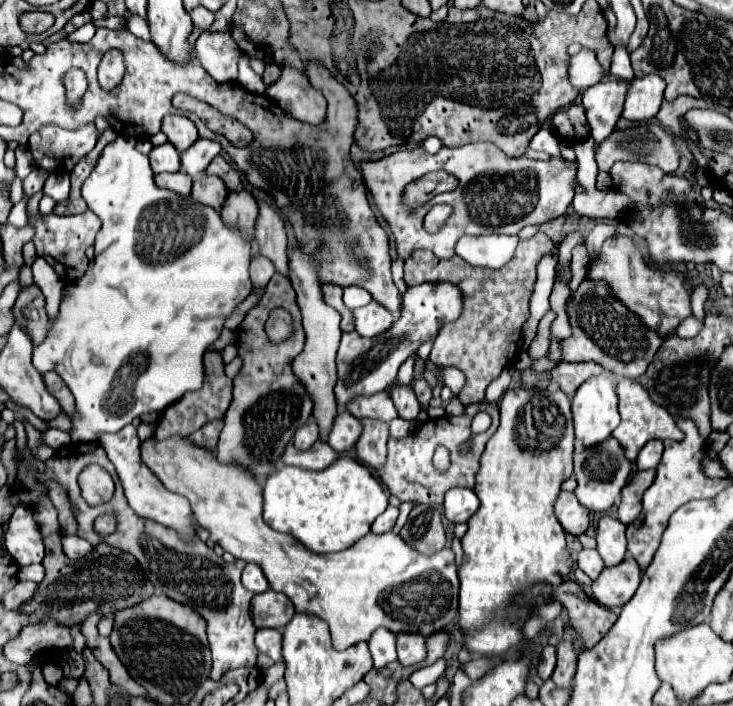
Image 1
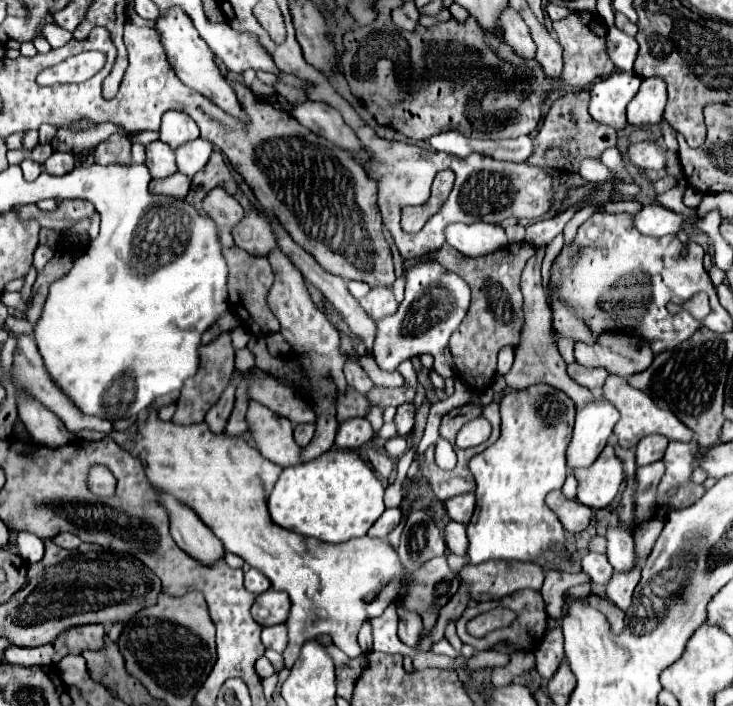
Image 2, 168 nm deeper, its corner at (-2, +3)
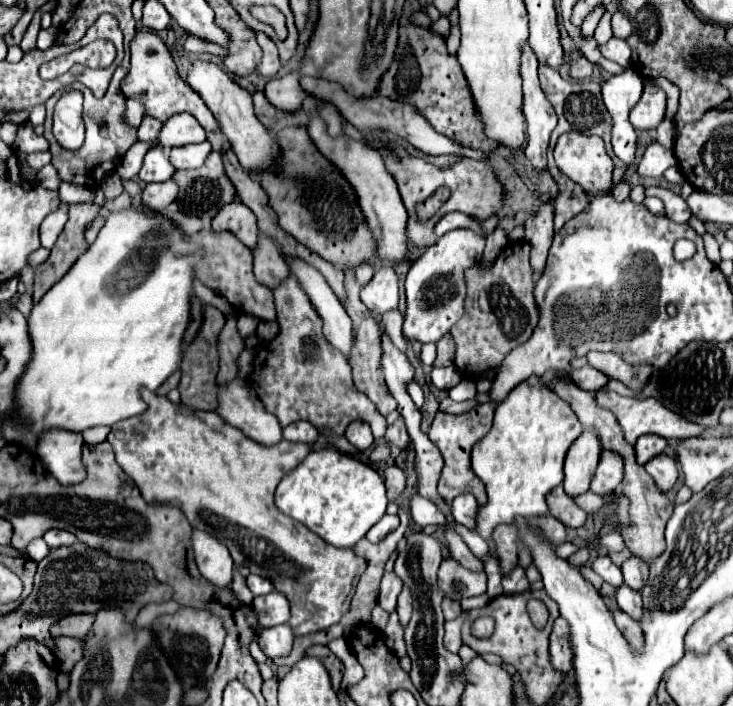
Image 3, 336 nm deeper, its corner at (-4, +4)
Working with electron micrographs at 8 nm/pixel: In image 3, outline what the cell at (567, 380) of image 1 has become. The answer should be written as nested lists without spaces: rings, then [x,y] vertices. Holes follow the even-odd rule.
[[[584,366],[580,370],[572,370],[572,382],[578,386],[578,388],[584,388],[588,392],[592,390],[600,390],[602,386],[606,386],[608,382],[608,376],[598,372],[596,368],[592,366]]]

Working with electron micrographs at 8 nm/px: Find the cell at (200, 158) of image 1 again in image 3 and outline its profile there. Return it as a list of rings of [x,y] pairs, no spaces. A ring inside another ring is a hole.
[[[202,142],[202,144],[188,144],[188,146],[180,146],[180,148],[172,148],[170,152],[170,162],[176,170],[190,170],[190,168],[200,168],[200,164],[204,164],[206,156],[210,154],[210,142]]]

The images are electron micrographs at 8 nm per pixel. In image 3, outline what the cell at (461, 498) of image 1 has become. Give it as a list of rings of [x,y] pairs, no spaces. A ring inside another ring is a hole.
[[[460,494],[452,502],[452,516],[458,524],[466,526],[468,530],[476,528],[476,512],[478,512],[478,502],[472,494]]]

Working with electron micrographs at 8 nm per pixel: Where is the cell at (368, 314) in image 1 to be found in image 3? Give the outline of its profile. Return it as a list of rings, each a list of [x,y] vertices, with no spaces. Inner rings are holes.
[[[390,264],[380,266],[360,292],[362,302],[374,312],[384,314],[398,308],[398,274]]]

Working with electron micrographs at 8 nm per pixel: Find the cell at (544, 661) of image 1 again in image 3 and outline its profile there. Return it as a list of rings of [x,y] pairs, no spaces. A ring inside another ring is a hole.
[[[560,616],[554,622],[552,634],[550,634],[550,658],[552,658],[552,666],[566,674],[572,670],[572,650],[568,644],[568,622]]]

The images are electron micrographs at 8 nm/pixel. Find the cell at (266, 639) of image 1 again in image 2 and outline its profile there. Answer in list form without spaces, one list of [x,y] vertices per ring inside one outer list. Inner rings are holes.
[[[274,625],[274,627],[264,627],[262,629],[262,643],[264,647],[270,647],[278,653],[282,653],[288,645],[288,629],[286,625]]]

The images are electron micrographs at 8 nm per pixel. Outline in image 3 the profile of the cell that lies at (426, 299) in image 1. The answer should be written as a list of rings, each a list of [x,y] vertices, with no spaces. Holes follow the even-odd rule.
[[[456,228],[446,232],[434,246],[430,246],[416,262],[412,262],[410,272],[406,276],[406,320],[404,320],[404,336],[408,340],[438,342],[464,314],[464,298],[466,298],[466,282],[464,270],[478,262],[484,250],[484,238],[470,228]]]

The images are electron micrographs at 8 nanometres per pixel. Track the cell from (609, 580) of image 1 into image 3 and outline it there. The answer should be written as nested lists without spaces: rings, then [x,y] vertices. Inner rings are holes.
[[[622,584],[616,592],[616,602],[620,606],[622,612],[626,612],[630,618],[640,620],[644,614],[644,606],[642,606],[642,596],[640,592],[634,592],[632,588],[628,588],[626,584]]]

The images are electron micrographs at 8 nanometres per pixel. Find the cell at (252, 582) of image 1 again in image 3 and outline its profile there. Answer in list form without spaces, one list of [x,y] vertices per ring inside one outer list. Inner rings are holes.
[[[250,574],[250,576],[246,578],[246,584],[248,584],[248,588],[250,588],[250,592],[252,592],[254,596],[264,596],[264,594],[268,594],[268,592],[274,590],[274,586],[272,586],[270,580],[266,580],[266,578],[262,578],[262,576],[254,576],[254,574]]]

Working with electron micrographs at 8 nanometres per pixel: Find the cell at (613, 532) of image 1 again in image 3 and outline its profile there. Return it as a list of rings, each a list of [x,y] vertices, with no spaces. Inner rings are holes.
[[[632,556],[630,560],[624,562],[622,574],[624,574],[624,584],[628,584],[630,588],[640,592],[648,580],[648,564],[642,562],[640,558]]]

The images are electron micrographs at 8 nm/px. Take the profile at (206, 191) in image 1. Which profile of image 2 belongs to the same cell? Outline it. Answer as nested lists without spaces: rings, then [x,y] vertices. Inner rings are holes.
[[[222,187],[212,189],[202,201],[204,213],[218,225],[218,229],[232,229],[242,217],[244,209],[236,197],[228,195]]]

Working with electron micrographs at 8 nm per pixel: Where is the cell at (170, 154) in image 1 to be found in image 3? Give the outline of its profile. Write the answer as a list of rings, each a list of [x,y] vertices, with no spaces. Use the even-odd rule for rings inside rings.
[[[154,146],[144,156],[144,164],[138,176],[142,182],[166,182],[172,178],[172,174],[174,174],[174,166],[170,164],[162,146]]]

